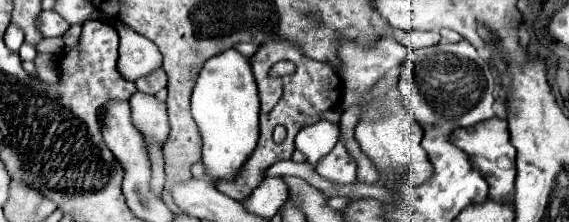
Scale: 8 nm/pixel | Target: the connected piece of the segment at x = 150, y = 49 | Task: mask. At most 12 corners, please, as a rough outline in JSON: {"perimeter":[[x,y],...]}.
{"perimeter":[[120,21],[118,71],[136,81],[162,67],[152,41]]}

